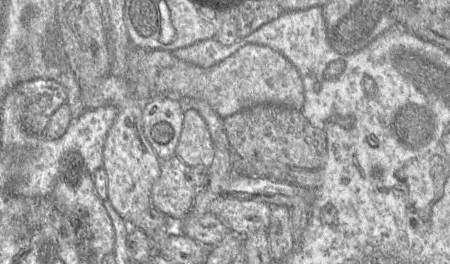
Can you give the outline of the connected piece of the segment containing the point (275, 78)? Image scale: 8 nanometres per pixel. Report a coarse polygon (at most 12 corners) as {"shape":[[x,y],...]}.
{"shape":[[244,45],[209,68],[146,51],[163,96],[206,101],[221,118],[260,104],[303,111],[299,71]]}

